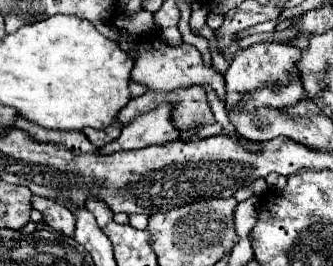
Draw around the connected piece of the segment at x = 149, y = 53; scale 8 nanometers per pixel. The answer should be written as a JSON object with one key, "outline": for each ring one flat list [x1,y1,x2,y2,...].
{"outline":[[144,35,138,39,138,57,134,61,134,69,132,69,132,81,144,85,146,89,152,91,174,91,178,87,192,87,192,85,200,85,200,87,212,87,216,97,220,101,226,101,226,89,224,89,224,79,220,77,220,73,214,69,212,63,204,63,202,53,188,43,170,47,164,45,164,41,158,35]]}

